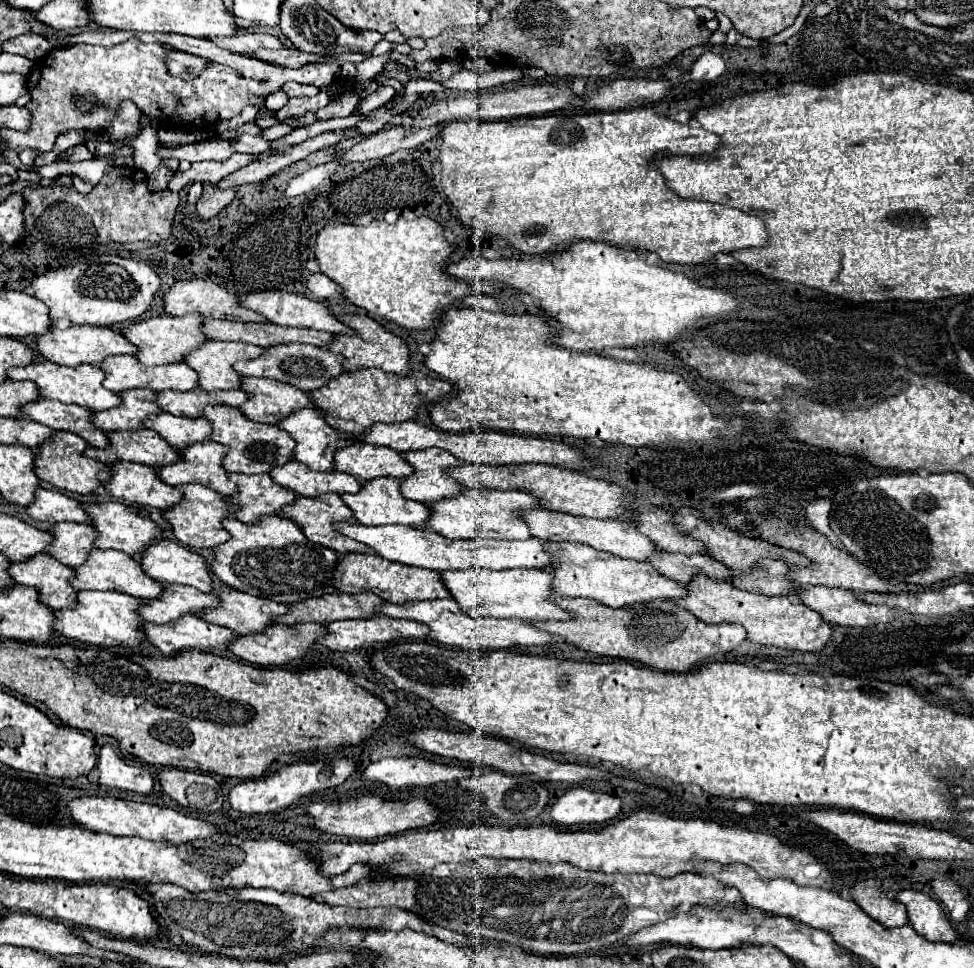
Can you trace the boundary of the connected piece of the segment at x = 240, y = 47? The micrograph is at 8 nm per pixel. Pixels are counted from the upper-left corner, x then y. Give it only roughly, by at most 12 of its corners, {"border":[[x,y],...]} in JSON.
{"border":[[238,34],[212,38],[220,48],[240,56],[256,50],[284,48],[272,34]]}

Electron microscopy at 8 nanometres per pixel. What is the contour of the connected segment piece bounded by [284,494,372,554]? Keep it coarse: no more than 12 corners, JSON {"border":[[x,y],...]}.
{"border":[[338,494],[298,498],[284,512],[308,540],[340,554],[372,552],[336,530],[354,522]]}

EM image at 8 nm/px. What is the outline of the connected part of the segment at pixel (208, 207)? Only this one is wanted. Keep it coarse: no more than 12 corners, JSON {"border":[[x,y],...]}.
{"border":[[204,184],[196,204],[202,220],[218,216],[232,200],[234,188]]}

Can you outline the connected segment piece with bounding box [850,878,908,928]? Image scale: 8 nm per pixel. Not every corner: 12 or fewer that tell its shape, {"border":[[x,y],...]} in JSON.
{"border":[[872,878],[850,890],[852,900],[884,928],[908,924],[906,908]]}

